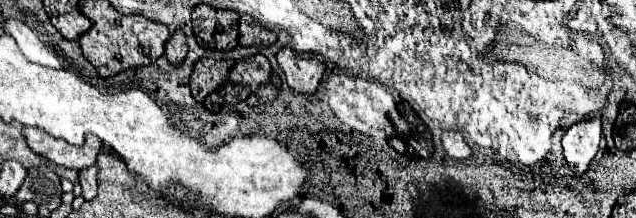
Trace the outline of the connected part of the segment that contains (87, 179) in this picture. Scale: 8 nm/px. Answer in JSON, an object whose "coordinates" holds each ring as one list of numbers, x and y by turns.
{"coordinates":[[96,164,78,172,80,174,80,186,82,186,84,200,92,200,96,196,96,172,98,172]]}

